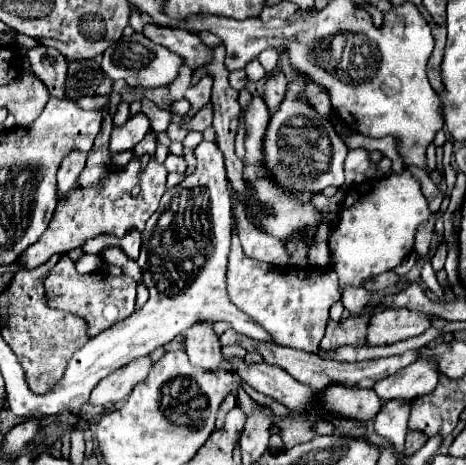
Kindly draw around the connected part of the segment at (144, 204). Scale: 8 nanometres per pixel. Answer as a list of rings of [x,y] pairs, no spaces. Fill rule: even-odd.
[[[133,156],[125,168],[109,172],[101,184],[89,188],[73,188],[65,198],[57,202],[53,218],[43,232],[43,236],[19,256],[19,264],[25,268],[37,268],[45,264],[53,254],[65,254],[73,248],[81,248],[87,240],[99,234],[125,236],[129,230],[143,232],[145,222],[157,210],[163,192],[167,190],[167,170],[155,156],[149,156],[149,162],[143,168],[143,158]],[[139,186],[139,194],[133,194],[133,188]]]

